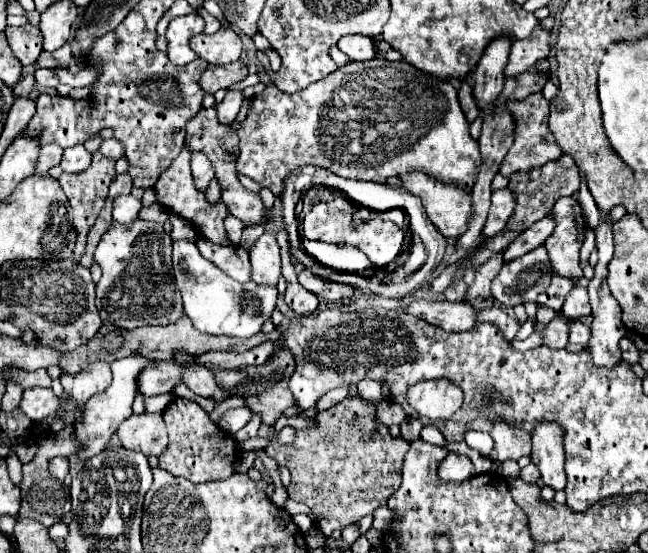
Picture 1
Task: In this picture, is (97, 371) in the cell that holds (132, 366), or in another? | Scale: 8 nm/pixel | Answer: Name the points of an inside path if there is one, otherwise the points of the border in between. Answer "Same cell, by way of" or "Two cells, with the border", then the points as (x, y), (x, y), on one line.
Two cells, with the border (75, 421), (79, 420), (82, 408), (87, 404), (87, 401), (94, 394), (103, 392), (110, 386), (112, 379), (111, 363)

